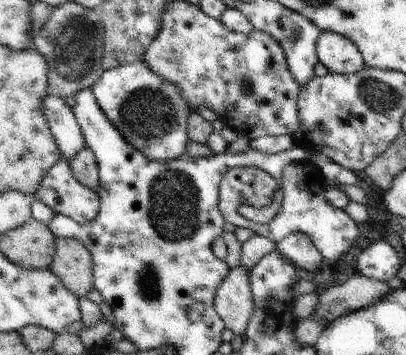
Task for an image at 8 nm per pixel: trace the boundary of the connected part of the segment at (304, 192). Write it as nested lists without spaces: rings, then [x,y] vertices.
[[[302,161],[299,163],[291,163],[283,169],[283,180],[280,186],[283,188],[283,201],[281,210],[277,212],[275,218],[269,224],[254,223],[243,217],[238,211],[239,196],[225,196],[223,194],[223,179],[221,179],[219,187],[219,210],[225,219],[225,222],[231,222],[236,227],[249,228],[253,230],[255,235],[261,235],[269,238],[273,242],[278,243],[286,236],[291,236],[295,232],[299,232],[303,236],[307,236],[319,250],[323,256],[325,264],[334,264],[341,258],[342,254],[346,254],[355,242],[357,236],[356,223],[353,221],[345,209],[335,208],[333,204],[329,204],[329,200],[325,198],[325,178],[318,171],[317,167],[312,165],[311,161]]]

